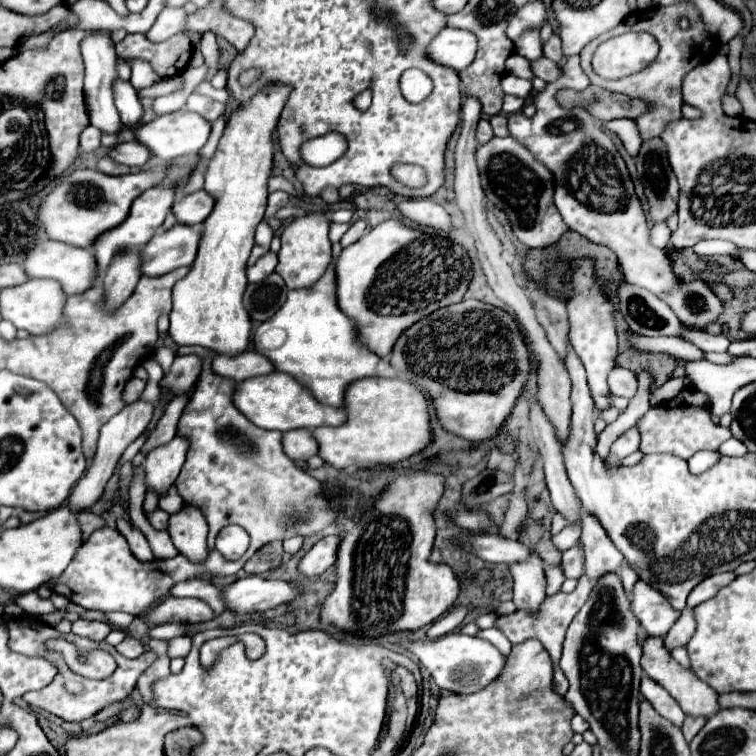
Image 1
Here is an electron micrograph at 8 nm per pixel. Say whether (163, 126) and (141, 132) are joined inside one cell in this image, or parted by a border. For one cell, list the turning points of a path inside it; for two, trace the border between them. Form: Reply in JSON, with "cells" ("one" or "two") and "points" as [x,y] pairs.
{"cells":"one","points":[[152,132]]}

